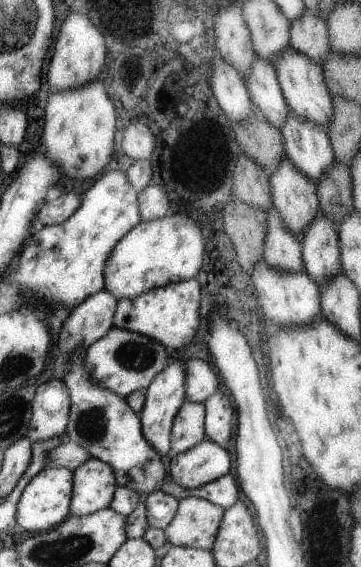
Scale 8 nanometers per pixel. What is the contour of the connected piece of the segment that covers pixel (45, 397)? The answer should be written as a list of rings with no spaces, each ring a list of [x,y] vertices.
[[[60,379],[38,383],[31,402],[31,419],[28,423],[28,440],[34,444],[65,432],[69,415],[69,394]]]

